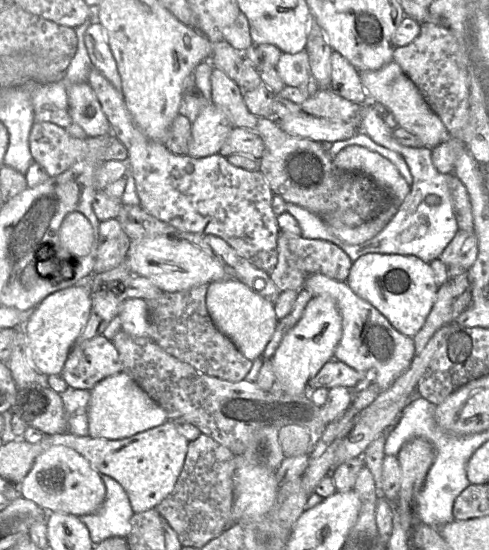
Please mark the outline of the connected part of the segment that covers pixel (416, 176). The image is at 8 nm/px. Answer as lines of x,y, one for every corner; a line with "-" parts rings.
370,101
363,104
363,118
359,131
351,138
333,142
322,142
326,151
334,157
340,150
358,145
377,152
398,169
410,186
410,192
385,228
373,238
361,244
347,244
337,238
329,224
320,216
297,204
286,202
286,211
297,220
301,235
307,239
322,239
340,247
354,262
367,253
414,255
426,263
439,258
444,248
459,230
453,210
447,173
439,172
432,163
432,148
408,147
398,143
389,127
373,109

